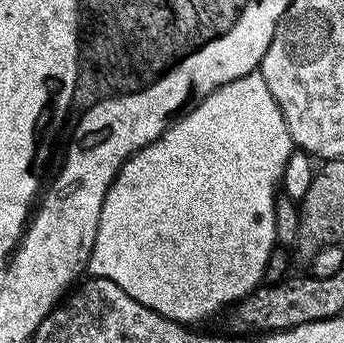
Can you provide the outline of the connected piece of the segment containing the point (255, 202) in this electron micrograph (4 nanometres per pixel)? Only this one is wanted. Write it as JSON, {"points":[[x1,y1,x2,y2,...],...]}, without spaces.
{"points":[[260,73,245,75,216,89,208,98,201,99,185,114,175,119,174,124,160,138,149,143,144,149,140,149,119,169,100,209,100,225,96,229,96,241,90,254,89,274,99,279,116,281,116,285,120,285,120,289,124,289,128,297,136,297,140,305,148,305,148,309,183,325,198,325,194,323,200,322,205,315,214,315,227,305,237,303,263,282,262,274,266,262,276,246,273,221,274,200,279,194,282,174,294,150,295,146,290,139,288,125,272,93,268,93,268,85]]}

